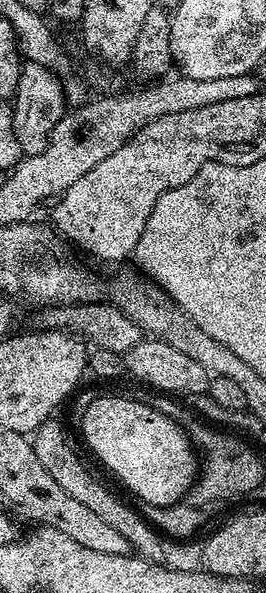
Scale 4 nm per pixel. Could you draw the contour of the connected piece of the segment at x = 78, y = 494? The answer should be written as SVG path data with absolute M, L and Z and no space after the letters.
M57 419L43 422L37 428L37 432L32 434L31 444L39 463L43 463L44 469L47 470L47 475L51 475L51 479L55 479L55 483L59 483L59 487L63 487L63 491L67 491L67 495L71 495L71 499L83 503L90 511L95 511L95 515L101 516L111 527L115 527L115 531L122 533L128 539L132 552L136 556L143 558L144 561L154 563L160 562L164 558L161 557L165 553L164 547L161 546L162 534L158 533L138 510L136 513L123 498L116 497L85 466L84 459L77 454L76 447L69 442L68 431L57 422Z

